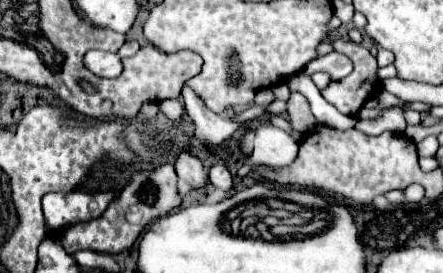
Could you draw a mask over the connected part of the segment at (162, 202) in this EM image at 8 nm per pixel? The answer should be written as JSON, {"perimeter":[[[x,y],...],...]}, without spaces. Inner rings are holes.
{"perimeter":[[[160,165],[156,171],[148,173],[134,173],[130,183],[122,189],[120,197],[116,201],[112,201],[108,205],[108,211],[98,217],[92,219],[88,223],[76,223],[72,227],[68,227],[62,235],[60,235],[60,243],[68,253],[76,253],[82,249],[90,249],[90,251],[102,251],[102,253],[122,253],[122,251],[130,251],[132,245],[136,243],[138,235],[142,233],[142,229],[158,219],[168,215],[172,209],[180,207],[182,197],[178,195],[176,189],[176,171],[172,165]]]}

